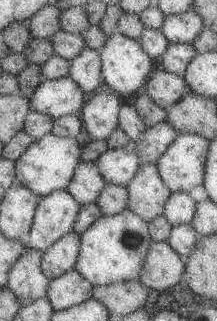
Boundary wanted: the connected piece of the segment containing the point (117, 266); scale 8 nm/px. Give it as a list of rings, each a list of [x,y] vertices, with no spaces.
[[[123,208],[110,216],[99,216],[78,234],[78,254],[73,269],[92,286],[102,286],[138,279],[140,269],[152,239],[147,222],[130,209]]]

